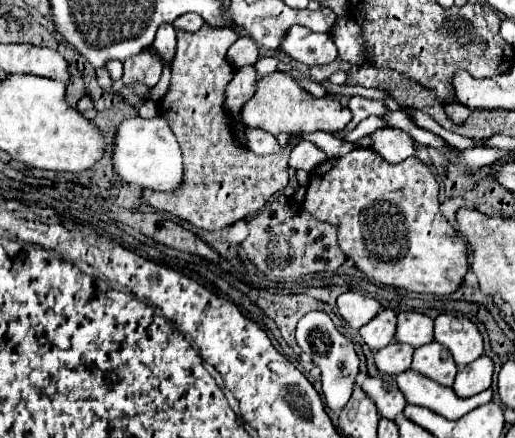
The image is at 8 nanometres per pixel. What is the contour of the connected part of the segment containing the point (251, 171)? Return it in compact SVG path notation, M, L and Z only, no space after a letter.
M203 25L203 29L197 33L177 31L177 55L173 59L171 85L169 85L167 95L159 101L159 107L161 107L161 115L165 115L165 119L169 121L169 125L181 145L183 165L185 165L185 185L173 193L157 193L157 191L149 191L149 189L143 191L143 201L147 205L151 205L159 211L167 211L167 213L171 213L179 219L185 219L191 225L195 225L199 229L207 229L207 231L219 231L223 227L233 225L235 221L247 219L249 215L257 213L269 201L271 195L275 195L277 191L287 187L287 183L289 183L287 161L289 161L291 147L297 143L298 139L314 143L327 155L327 158L341 157L341 155L347 155L349 151L353 151L353 143L347 143L325 131L315 131L313 135L291 135L287 147L275 155L255 155L247 145L233 143L233 131L229 131L229 127L233 127L233 121L225 109L225 89L235 75L235 67L227 61L227 49L237 41L237 37L239 35L231 29L211 29L207 25Z

